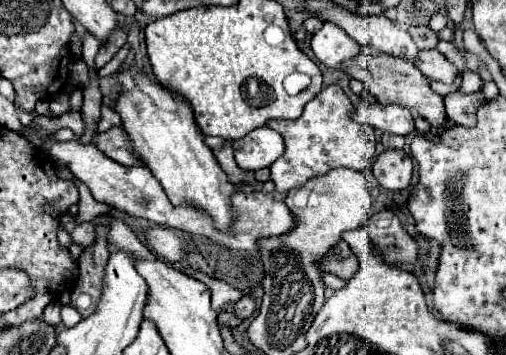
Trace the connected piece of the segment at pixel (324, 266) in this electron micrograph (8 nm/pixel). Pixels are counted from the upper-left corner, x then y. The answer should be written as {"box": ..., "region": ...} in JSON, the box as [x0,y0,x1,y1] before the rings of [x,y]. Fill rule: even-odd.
{"box":[319,241,359,281],"region":[[[339,241],[335,247],[331,247],[325,255],[319,257],[319,271],[323,275],[331,273],[347,281],[357,269],[359,269],[359,257],[351,251],[351,247],[345,241]]]}

